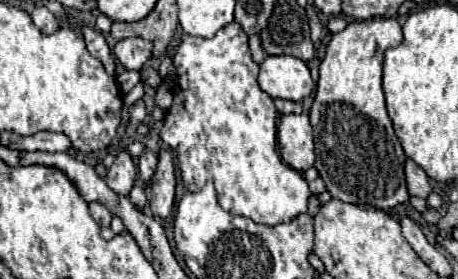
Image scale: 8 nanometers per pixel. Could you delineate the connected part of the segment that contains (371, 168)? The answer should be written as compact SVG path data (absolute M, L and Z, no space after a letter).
M394 18L354 20L342 32L332 36L326 48L326 56L320 64L320 80L310 108L310 122L314 126L314 142L316 142L314 166L324 178L326 190L332 194L332 198L340 198L342 202L388 210L410 200L404 180L406 156L394 134L382 92L384 52L388 48L398 46L400 42L402 42L402 26Z

